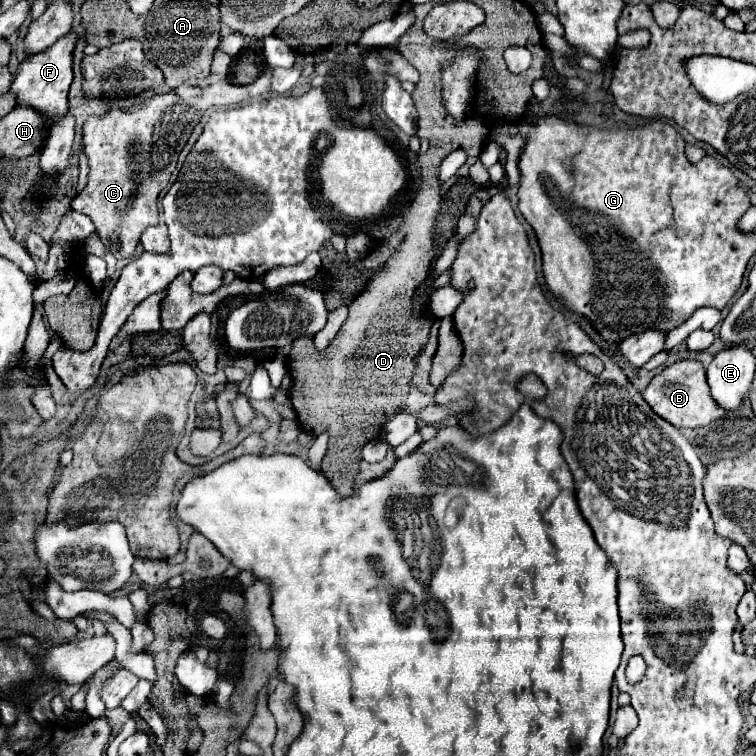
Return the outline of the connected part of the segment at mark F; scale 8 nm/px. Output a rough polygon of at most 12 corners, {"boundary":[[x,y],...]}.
{"boundary":[[74,32],[28,56],[18,104],[60,118],[68,110]]}

